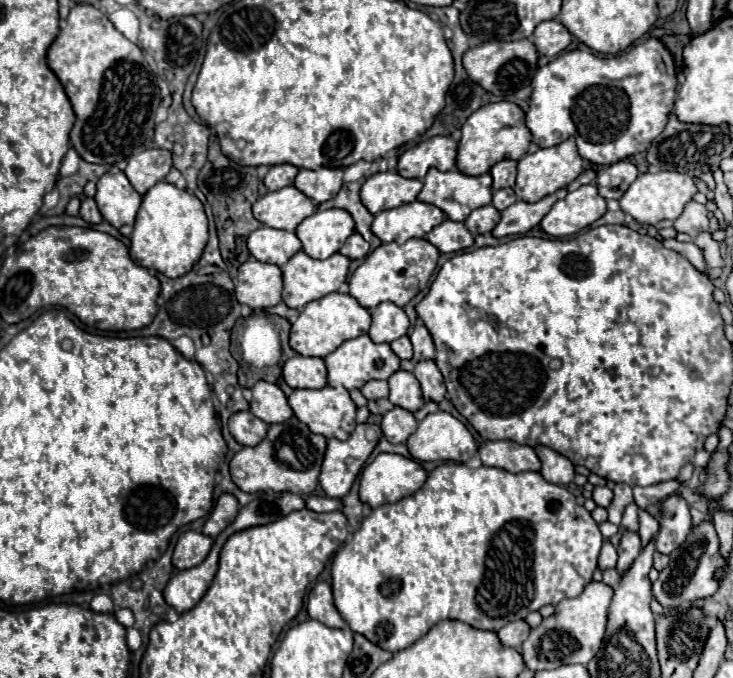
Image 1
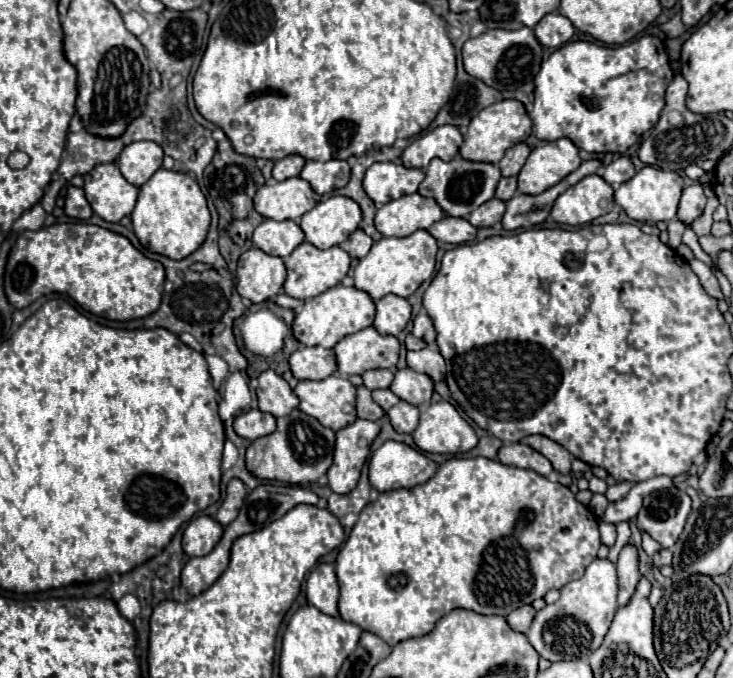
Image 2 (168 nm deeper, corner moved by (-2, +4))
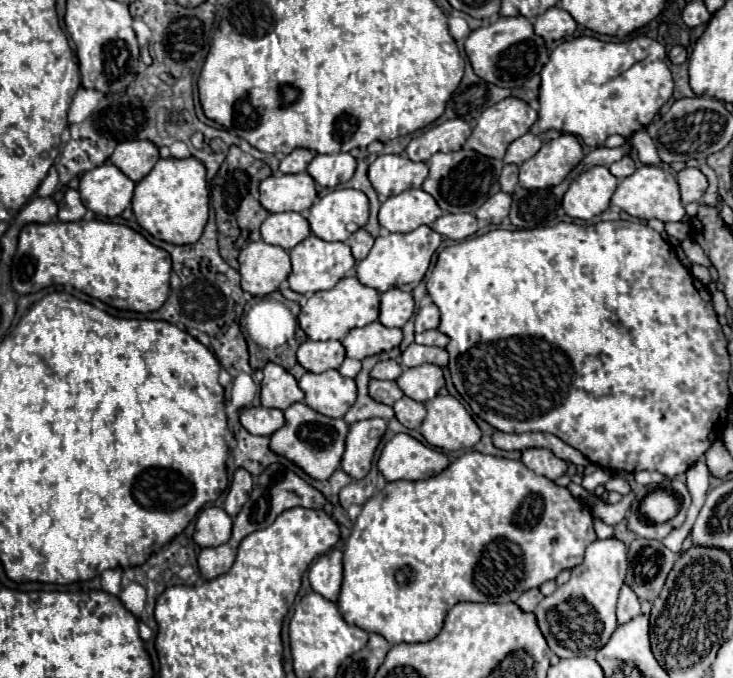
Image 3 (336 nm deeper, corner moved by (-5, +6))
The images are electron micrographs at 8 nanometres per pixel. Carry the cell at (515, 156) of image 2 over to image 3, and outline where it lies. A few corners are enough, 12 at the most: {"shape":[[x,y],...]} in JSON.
{"shape":[[535,133],[515,139],[503,163],[521,165],[541,149]]}

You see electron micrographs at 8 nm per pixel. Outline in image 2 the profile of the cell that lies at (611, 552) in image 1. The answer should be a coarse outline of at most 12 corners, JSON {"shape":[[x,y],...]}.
{"shape":[[598,517],[602,543],[608,547],[616,541],[616,525]]}

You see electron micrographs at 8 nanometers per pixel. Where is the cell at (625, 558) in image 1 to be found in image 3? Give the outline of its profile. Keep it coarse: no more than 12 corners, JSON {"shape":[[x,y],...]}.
{"shape":[[623,585],[617,603],[619,625],[641,613],[641,599]]}

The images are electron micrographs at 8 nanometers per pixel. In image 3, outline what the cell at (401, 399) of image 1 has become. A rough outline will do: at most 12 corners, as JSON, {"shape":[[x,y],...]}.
{"shape":[[425,363],[405,369],[397,385],[425,403],[445,385],[443,371]]}

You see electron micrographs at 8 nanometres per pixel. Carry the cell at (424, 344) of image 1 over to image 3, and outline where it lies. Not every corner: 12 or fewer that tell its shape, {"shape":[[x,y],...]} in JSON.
{"shape":[[423,307],[415,317],[415,331],[437,329],[439,309]]}

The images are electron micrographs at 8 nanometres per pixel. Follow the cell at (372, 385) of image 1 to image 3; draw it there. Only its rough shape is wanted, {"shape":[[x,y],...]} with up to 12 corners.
{"shape":[[395,359],[379,361],[371,379],[395,381],[401,367]]}

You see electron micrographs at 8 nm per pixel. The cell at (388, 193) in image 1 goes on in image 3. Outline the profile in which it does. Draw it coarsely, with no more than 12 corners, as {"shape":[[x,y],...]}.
{"shape":[[379,155],[369,181],[381,197],[421,187],[425,163]]}

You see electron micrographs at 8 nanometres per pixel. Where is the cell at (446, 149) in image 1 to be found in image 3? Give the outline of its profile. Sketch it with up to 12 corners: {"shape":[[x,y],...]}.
{"shape":[[451,119],[411,139],[411,161],[463,147],[471,129]]}

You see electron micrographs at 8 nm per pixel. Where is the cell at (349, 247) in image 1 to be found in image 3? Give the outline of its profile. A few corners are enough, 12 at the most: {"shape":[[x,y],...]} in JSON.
{"shape":[[359,229],[345,241],[355,261],[369,255],[373,239]]}

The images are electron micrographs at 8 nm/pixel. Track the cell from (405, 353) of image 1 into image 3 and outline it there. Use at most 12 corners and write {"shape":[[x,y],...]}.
{"shape":[[437,331],[415,333],[415,343],[445,347],[447,337]]}

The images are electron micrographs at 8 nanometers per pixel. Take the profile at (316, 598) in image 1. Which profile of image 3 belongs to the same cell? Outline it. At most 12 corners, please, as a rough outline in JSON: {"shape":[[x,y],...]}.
{"shape":[[339,549],[321,555],[309,571],[311,589],[333,603],[343,563]]}

